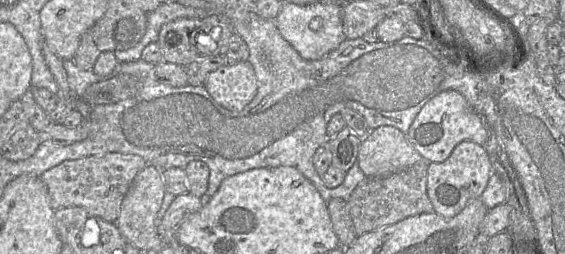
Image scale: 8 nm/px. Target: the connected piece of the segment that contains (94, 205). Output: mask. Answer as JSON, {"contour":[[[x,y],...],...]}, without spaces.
{"contour":[[[107,152],[103,155],[66,160],[43,172],[39,178],[47,187],[50,205],[54,210],[81,207],[107,222],[114,223],[135,176],[146,166],[147,162],[139,155]]]}

